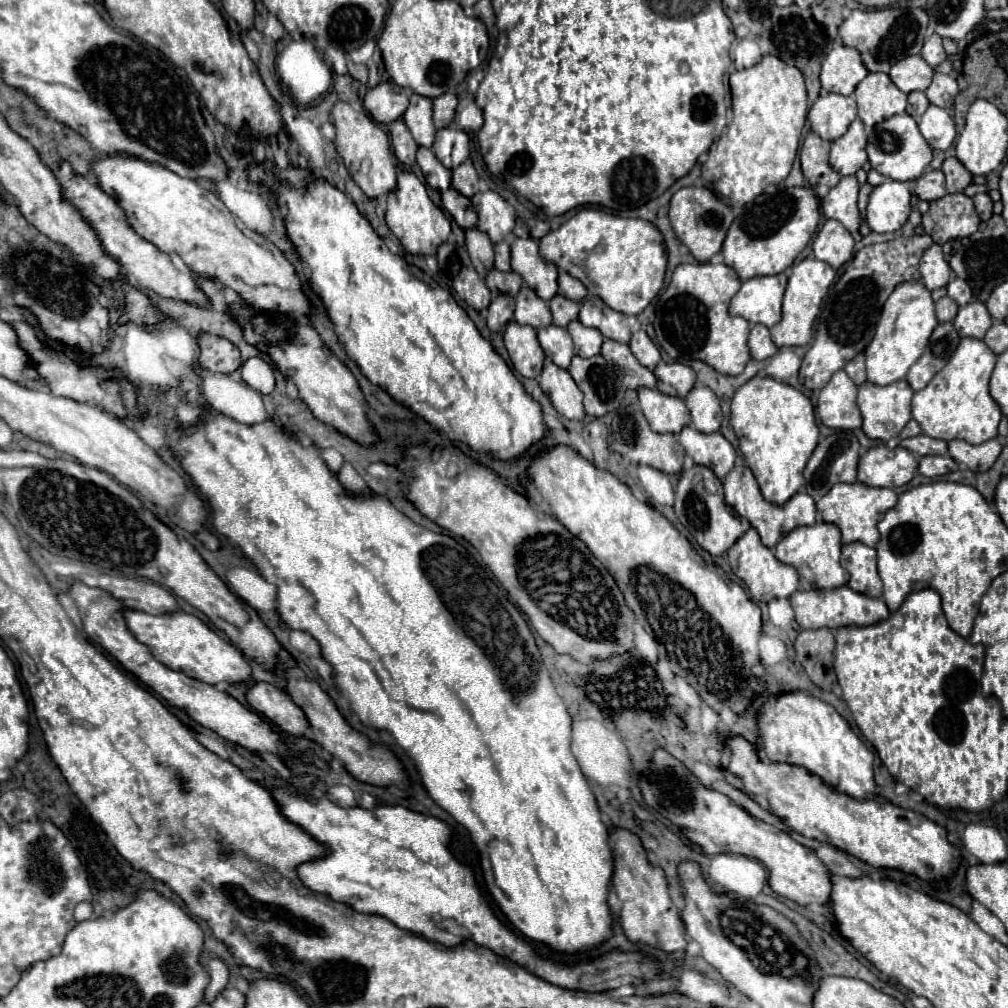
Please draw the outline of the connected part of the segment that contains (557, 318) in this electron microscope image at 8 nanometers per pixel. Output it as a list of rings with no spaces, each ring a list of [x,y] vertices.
[[[557,294],[549,300],[549,308],[551,308],[551,314],[553,314],[553,324],[559,324],[561,328],[565,328],[579,314],[579,302],[569,300],[561,294]]]

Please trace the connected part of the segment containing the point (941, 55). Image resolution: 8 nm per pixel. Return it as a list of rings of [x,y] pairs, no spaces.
[[[933,34],[931,38],[925,40],[923,50],[921,50],[921,56],[923,56],[923,60],[925,60],[931,68],[935,68],[935,66],[939,66],[943,60],[947,60],[947,54],[945,54],[945,50],[943,50],[941,36],[939,36],[939,34]]]

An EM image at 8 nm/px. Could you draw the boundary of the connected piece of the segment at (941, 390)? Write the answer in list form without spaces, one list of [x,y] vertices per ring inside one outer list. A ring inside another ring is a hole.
[[[961,338],[945,368],[937,372],[923,390],[913,394],[913,418],[921,424],[927,436],[947,442],[961,438],[969,444],[981,444],[997,436],[1001,408],[989,394],[989,378],[995,362],[995,352],[991,352],[983,340]]]

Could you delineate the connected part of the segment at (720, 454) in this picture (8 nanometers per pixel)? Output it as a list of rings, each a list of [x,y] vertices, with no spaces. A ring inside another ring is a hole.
[[[685,426],[677,434],[677,440],[697,464],[711,468],[719,476],[719,480],[723,480],[727,472],[733,468],[735,450],[721,432],[705,434],[695,430],[693,426]]]

